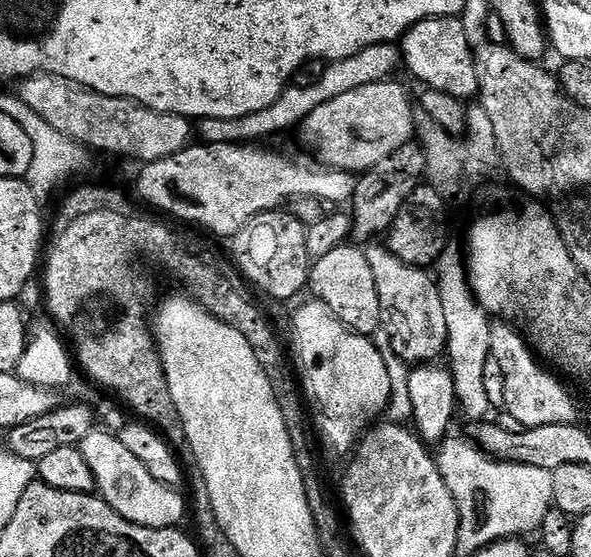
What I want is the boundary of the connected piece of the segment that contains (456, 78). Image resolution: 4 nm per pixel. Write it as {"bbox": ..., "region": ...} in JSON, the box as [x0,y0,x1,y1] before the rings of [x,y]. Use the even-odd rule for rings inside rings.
{"bbox":[399,17,481,100],"region":[[[460,17],[428,18],[415,24],[401,35],[399,49],[404,69],[409,69],[422,82],[422,87],[447,92],[447,96],[462,100],[478,97],[481,85],[473,67],[473,49]]]}

